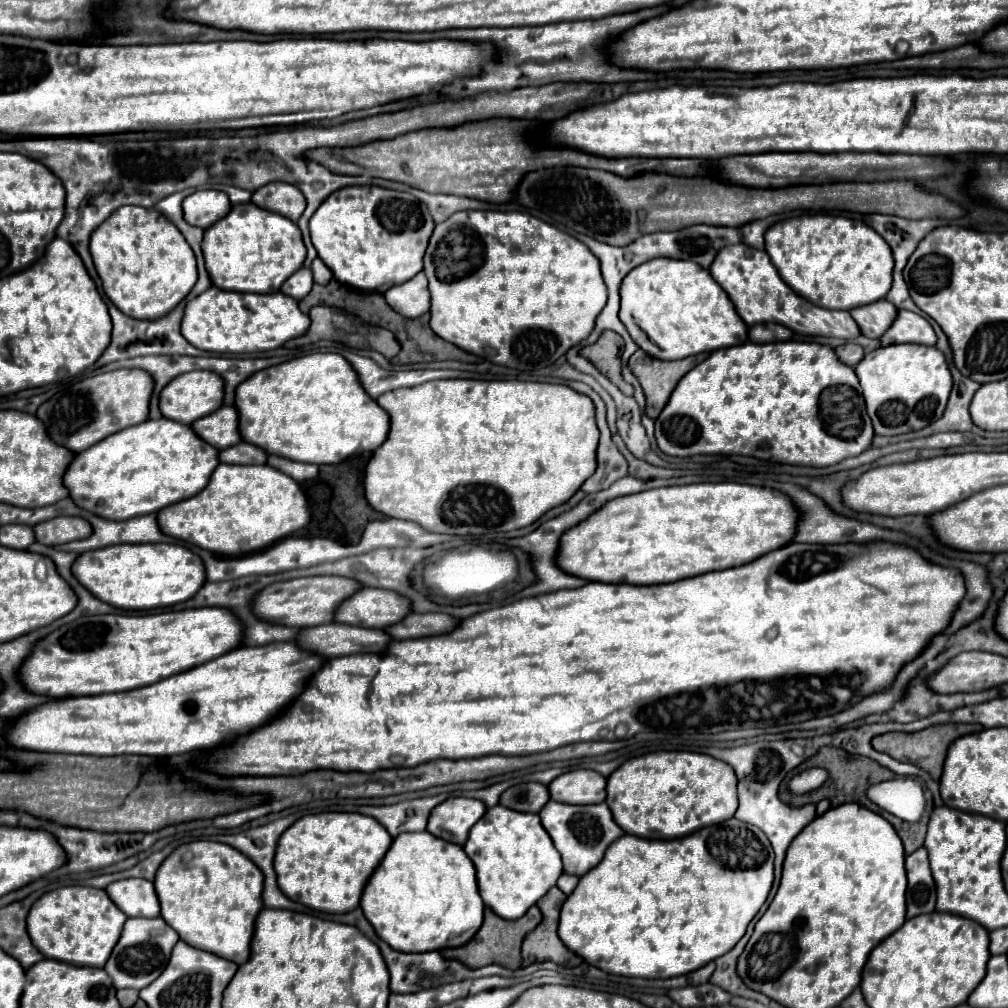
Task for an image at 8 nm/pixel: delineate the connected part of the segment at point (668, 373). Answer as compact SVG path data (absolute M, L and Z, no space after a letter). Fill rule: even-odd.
M636 350L630 356L628 366L644 390L646 416L658 418L678 380L694 366L694 358L690 356L676 362L662 362L648 356L644 350Z

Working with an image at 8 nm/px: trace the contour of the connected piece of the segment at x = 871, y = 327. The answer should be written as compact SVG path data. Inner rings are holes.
M888 300L872 302L872 304L850 310L862 336L866 338L880 338L890 328L890 324L896 320L896 312L898 310Z

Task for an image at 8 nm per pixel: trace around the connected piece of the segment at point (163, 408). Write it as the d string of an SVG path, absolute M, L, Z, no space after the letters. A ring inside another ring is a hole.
M192 370L184 376L176 376L176 380L170 380L164 390L160 392L160 412L164 418L192 424L200 416L208 416L216 408L220 408L224 396L224 382L220 376L216 376L210 370Z

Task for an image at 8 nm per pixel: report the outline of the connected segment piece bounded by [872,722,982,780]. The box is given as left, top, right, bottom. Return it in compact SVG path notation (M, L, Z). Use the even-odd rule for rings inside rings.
M948 722L948 724L930 726L930 728L920 730L920 732L914 732L914 734L906 734L906 732L880 734L880 736L874 736L874 738L872 738L872 746L874 746L874 750L886 752L886 754L890 754L892 758L896 758L896 760L900 760L900 762L916 764L916 766L920 766L922 770L926 770L934 780L940 780L940 776L942 776L942 764L944 764L948 746L950 746L956 738L966 736L966 734L972 734L972 732L980 732L980 730L982 730L982 726L978 726L978 724L954 724L954 722ZM932 728L944 728L944 730L932 730Z

